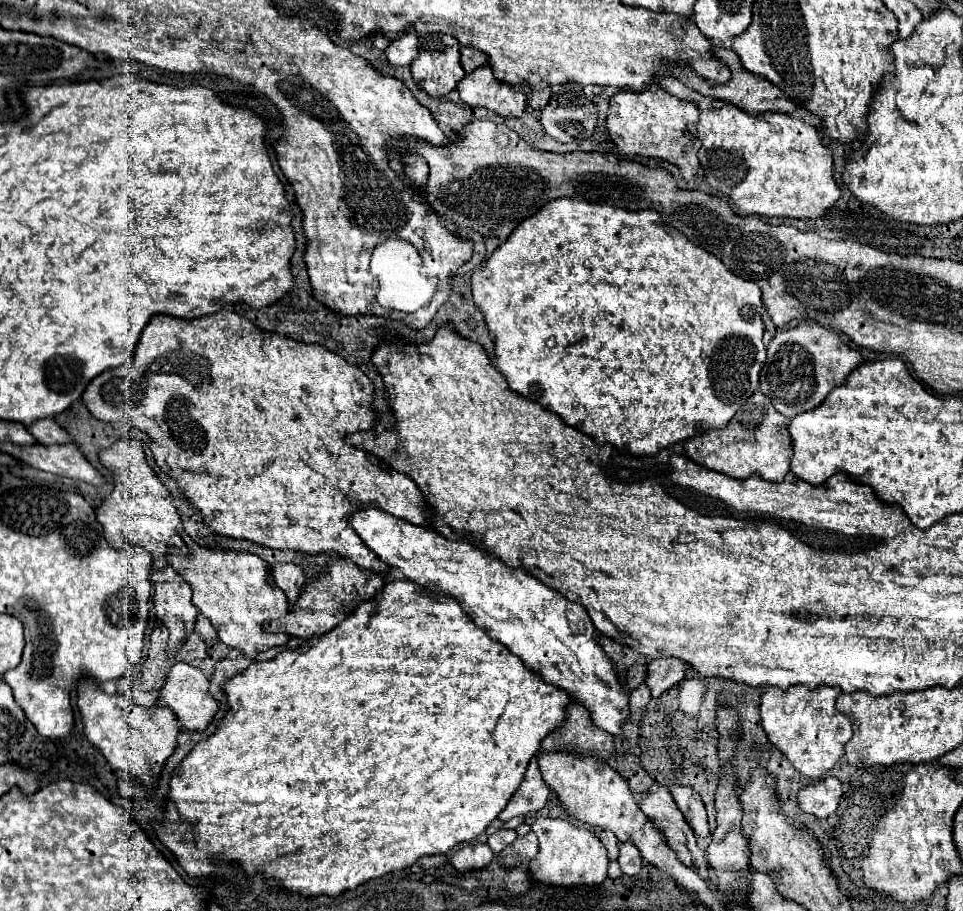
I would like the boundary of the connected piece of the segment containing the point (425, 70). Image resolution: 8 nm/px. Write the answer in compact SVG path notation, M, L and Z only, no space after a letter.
M453 35L419 37L419 55L411 63L415 81L431 97L445 97L465 77L459 59L459 43Z

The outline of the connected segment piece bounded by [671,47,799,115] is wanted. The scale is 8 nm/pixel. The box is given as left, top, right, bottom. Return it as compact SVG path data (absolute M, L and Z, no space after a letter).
M717 47L717 55L719 55L719 59L721 59L723 63L727 63L727 67L731 69L731 79L729 79L727 85L711 85L711 83L707 83L705 79L697 77L689 67L685 67L685 65L681 65L681 63L679 63L677 67L673 65L671 73L673 73L673 77L679 79L683 85L687 85L687 87L699 91L701 95L709 95L709 97L715 97L715 99L723 99L723 101L727 101L727 103L733 103L733 105L737 105L739 109L743 109L743 111L747 111L747 113L751 113L751 115L759 115L759 113L765 113L765 111L795 113L795 111L799 109L779 87L773 87L773 83L769 83L767 79L761 79L759 75L753 75L751 71L747 73L745 67L741 67L741 61L739 61L739 57L737 57L735 51L731 51L731 49L727 49L727 47Z

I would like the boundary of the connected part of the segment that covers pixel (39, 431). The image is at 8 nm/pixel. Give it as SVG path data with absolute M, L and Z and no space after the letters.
M39 419L33 425L29 425L27 429L43 445L65 445L65 443L73 443L73 437L61 425L57 425L55 419Z

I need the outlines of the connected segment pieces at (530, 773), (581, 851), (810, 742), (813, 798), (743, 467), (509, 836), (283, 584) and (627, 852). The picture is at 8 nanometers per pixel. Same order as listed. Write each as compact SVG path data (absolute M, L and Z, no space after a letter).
M537 757L531 759L529 769L525 773L523 783L519 785L519 789L515 791L515 795L511 797L509 805L501 811L499 819L501 821L509 821L517 815L531 815L539 809L545 807L547 795L551 795L551 787L547 787L547 783L541 777L541 769L537 765Z
M539 817L531 823L533 833L539 839L539 851L531 859L531 875L547 885L599 885L607 879L607 851L593 831L571 819Z
M793 685L789 689L769 687L761 695L761 725L767 739L793 763L799 773L807 777L819 779L825 775L843 757L843 747L851 739L849 719L835 709L839 693L841 689L827 685L813 691Z
M827 777L817 781L815 785L803 787L797 795L799 809L815 815L817 819L827 819L831 813L837 811L839 799L843 795L841 787L843 785L837 777Z
M756 391L725 429L703 431L687 439L684 450L686 456L695 463L701 463L703 467L709 467L713 471L721 471L735 479L759 475L767 481L783 481L783 477L789 473L791 435L787 431L787 419L769 403L762 392Z
M501 827L501 829L495 831L493 835L489 835L487 843L489 843L489 847L491 847L495 853L499 853L505 845L513 843L515 839L517 839L517 831L515 831L515 829L505 829L505 827Z
M277 563L271 567L271 571L273 571L275 585L287 595L289 603L293 605L305 583L305 571L295 563Z
M621 843L619 845L619 865L621 865L621 871L625 875L637 875L641 871L641 865L643 865L643 859L641 859L641 853L637 851L637 847L633 843Z

